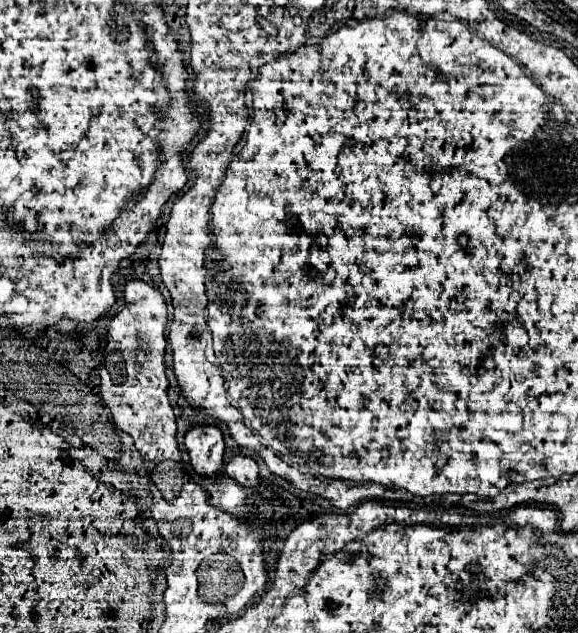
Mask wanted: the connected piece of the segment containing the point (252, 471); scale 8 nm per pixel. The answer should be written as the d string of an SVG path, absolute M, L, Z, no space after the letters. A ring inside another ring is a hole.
M234 455L226 463L226 473L244 487L254 487L258 483L258 463L248 455Z

